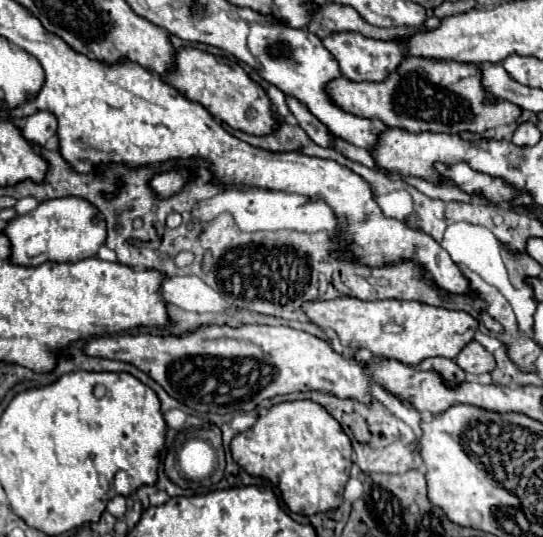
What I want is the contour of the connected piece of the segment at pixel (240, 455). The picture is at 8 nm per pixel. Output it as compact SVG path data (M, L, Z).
M281 402L259 416L255 426L231 442L233 460L251 476L267 478L279 488L285 506L297 514L317 514L339 508L341 490L351 472L351 442L341 424L317 402Z

